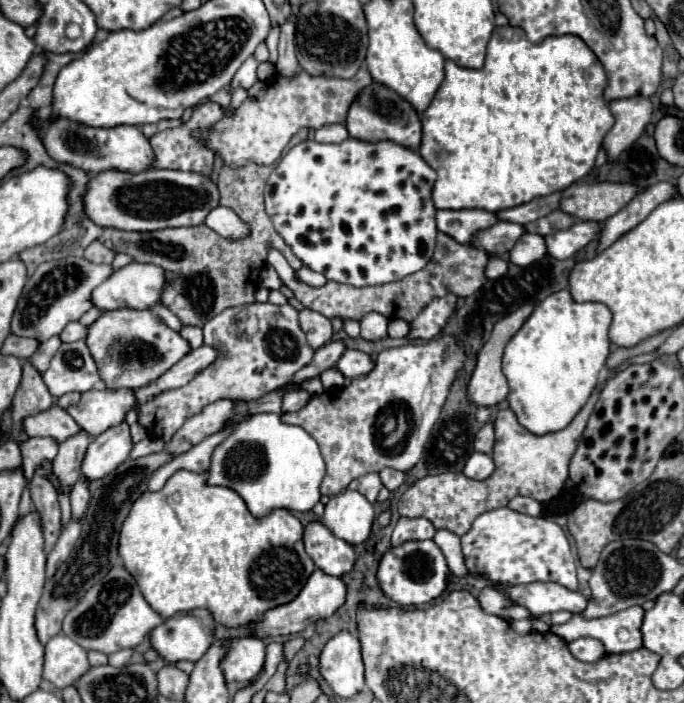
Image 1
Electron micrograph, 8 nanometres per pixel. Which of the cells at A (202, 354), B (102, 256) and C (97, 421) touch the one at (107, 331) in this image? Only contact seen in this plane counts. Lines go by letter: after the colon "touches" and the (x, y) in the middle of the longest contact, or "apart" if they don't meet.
A: touches (164, 372)
B: apart
C: touches (117, 388)

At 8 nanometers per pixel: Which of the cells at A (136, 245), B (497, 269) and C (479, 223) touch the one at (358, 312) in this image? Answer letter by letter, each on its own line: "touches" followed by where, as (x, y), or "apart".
A: touches (283, 254)
B: touches (485, 269)
C: touches (454, 238)

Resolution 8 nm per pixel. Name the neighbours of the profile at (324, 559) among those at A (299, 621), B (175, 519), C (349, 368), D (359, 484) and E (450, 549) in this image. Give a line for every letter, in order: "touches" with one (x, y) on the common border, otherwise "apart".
A: touches (327, 573)
B: touches (305, 549)
C: apart
D: apart
E: apart

